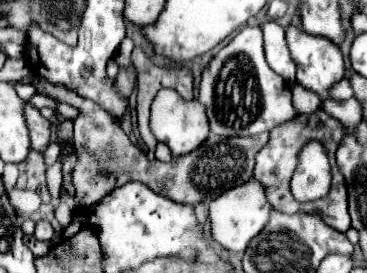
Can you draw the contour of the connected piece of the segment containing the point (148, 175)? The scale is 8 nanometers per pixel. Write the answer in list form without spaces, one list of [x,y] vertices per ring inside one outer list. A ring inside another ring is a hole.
[[[34,75],[32,85],[38,93],[54,97],[58,101],[66,101],[80,109],[80,117],[74,120],[72,143],[78,153],[78,163],[74,167],[74,187],[76,187],[76,207],[90,207],[92,203],[98,203],[112,187],[118,187],[120,183],[128,181],[140,181],[148,185],[152,191],[176,201],[176,203],[190,203],[196,205],[208,195],[220,195],[228,187],[234,187],[238,183],[246,183],[252,177],[254,171],[254,157],[256,153],[268,143],[270,133],[250,135],[250,137],[218,137],[210,135],[202,147],[196,151],[172,159],[172,163],[162,161],[150,161],[146,151],[138,149],[128,135],[122,131],[120,123],[112,119],[104,107],[98,103],[92,103],[90,99],[78,97],[72,91],[48,83],[46,79]]]

